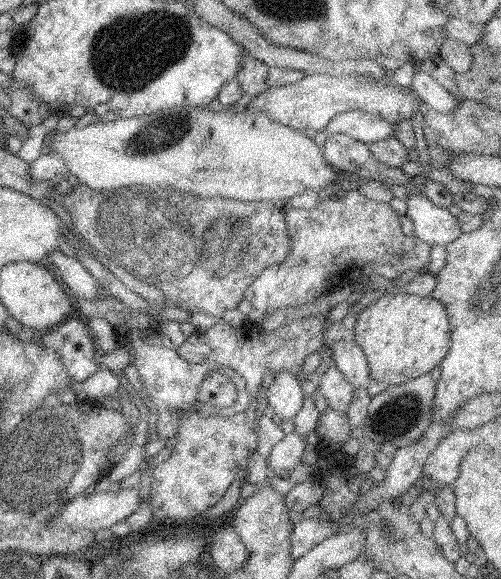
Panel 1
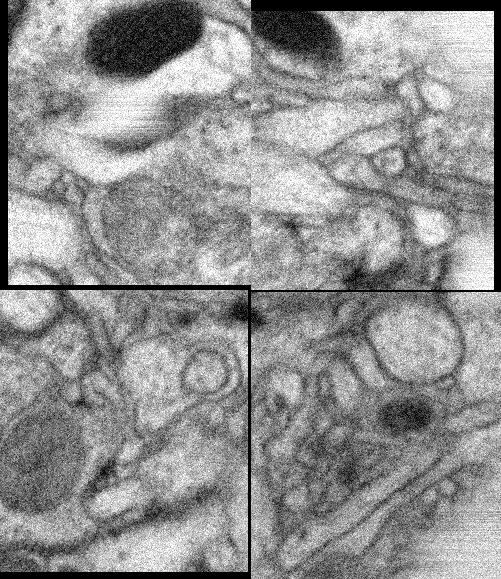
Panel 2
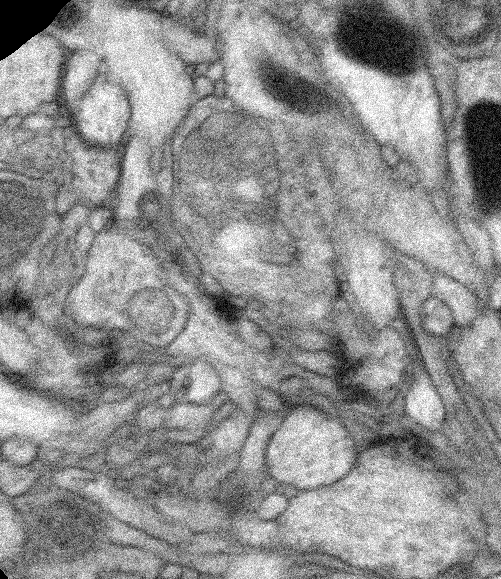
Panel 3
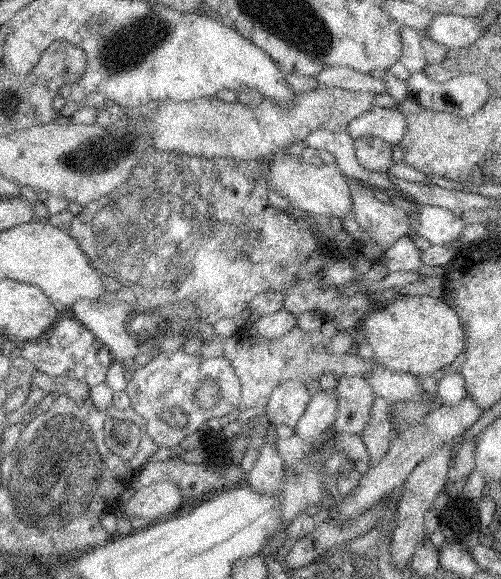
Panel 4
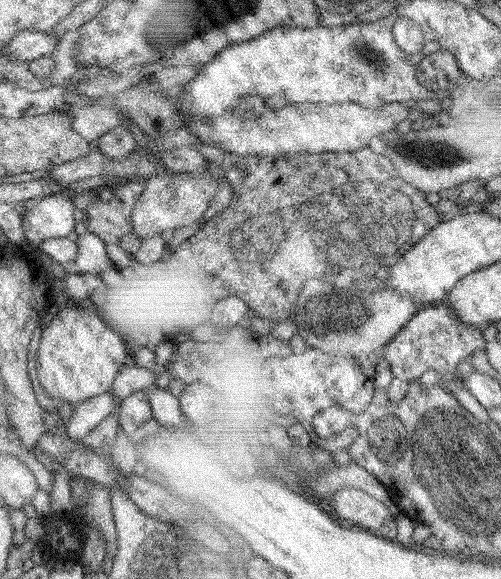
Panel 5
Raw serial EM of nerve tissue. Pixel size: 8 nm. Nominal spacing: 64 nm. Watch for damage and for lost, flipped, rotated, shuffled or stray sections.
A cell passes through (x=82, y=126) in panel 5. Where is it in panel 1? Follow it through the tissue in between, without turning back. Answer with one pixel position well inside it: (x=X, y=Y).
(x=363, y=127)

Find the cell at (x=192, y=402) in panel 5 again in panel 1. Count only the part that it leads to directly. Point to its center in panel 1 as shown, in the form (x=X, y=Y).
(x=284, y=397)

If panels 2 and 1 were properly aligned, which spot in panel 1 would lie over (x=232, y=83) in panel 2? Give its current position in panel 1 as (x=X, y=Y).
(x=219, y=89)

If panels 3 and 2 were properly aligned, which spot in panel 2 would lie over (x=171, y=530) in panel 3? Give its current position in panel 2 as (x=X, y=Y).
(x=392, y=480)

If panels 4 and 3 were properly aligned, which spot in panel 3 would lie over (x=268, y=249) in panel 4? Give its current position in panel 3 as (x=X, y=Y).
(x=301, y=291)

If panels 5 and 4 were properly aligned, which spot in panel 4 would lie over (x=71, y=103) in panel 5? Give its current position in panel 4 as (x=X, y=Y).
(x=407, y=99)

